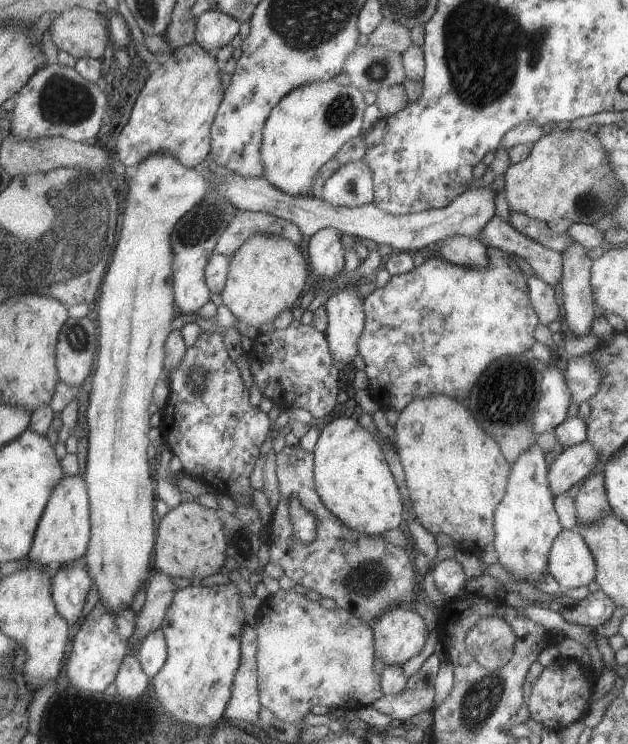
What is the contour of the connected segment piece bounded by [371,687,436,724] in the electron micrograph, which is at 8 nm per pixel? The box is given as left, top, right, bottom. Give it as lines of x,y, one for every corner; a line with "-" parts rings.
433,687
417,690
406,688
400,694
383,695
371,707
390,716
396,724
411,719
424,711
432,710
435,697
436,690

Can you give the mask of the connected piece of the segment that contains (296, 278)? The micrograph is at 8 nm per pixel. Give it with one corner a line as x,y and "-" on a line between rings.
254,234
230,258
226,287
222,297
238,321
260,330
261,325
274,322
276,317
298,302
308,278
308,261
303,249
280,236

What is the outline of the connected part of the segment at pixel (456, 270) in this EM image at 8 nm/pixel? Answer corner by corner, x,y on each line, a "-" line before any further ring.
488,247
487,250
488,258
490,258
488,268
476,270
476,268
466,268
466,266
452,264
442,260
442,258
430,258
430,260
425,260
426,262
422,266
418,266
410,270
410,272
402,275
392,275
386,286
376,288
363,301
366,322
364,332
362,332
358,342
358,349
359,354
362,355
366,363
365,372
368,375
370,396
380,405
380,408
394,408
400,413
412,400
428,398
428,396
450,396
450,398
460,402
460,400
470,396
470,390
474,388
476,380
480,378
480,372
492,360
497,360
502,356
523,357
525,352
531,350
532,346
537,342
534,339
534,330
541,323
529,298
527,276
520,270
520,266
516,264
516,256
493,247

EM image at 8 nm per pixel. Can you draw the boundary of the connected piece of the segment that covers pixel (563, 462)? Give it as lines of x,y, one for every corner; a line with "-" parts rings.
587,441
564,449
548,470
550,492
554,497
562,492
569,492
574,484
584,481
589,476
599,460
598,450
594,448
594,444

